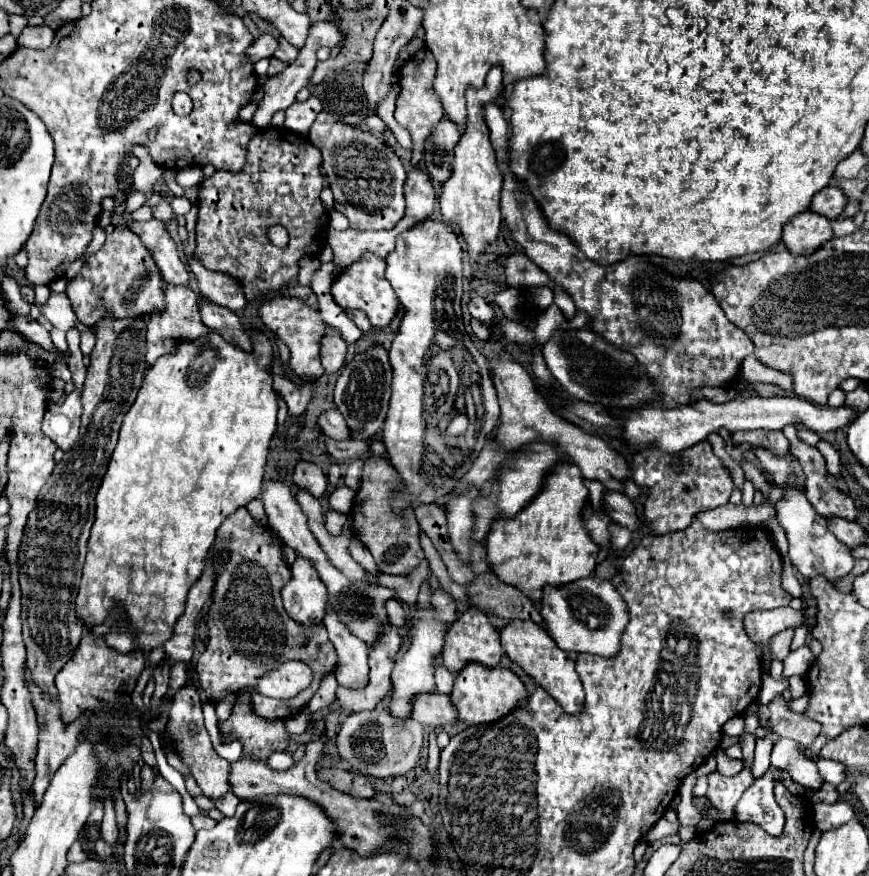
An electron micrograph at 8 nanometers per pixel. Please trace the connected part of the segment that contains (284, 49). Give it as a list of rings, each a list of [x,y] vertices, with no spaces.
[[[277,37],[277,41],[279,41],[279,47],[277,47],[277,51],[273,53],[273,57],[281,59],[281,61],[285,61],[285,63],[293,63],[293,61],[297,59],[299,51],[297,51],[293,45],[289,45],[289,43],[285,41],[285,37]]]

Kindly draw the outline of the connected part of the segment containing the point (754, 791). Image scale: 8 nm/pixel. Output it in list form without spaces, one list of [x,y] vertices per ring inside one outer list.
[[[769,767],[767,773],[757,779],[739,799],[737,807],[735,807],[735,819],[737,821],[751,821],[757,823],[759,827],[763,827],[769,835],[779,837],[783,831],[783,811],[779,809],[779,805],[775,803],[775,795],[773,795],[773,783],[775,781],[783,781],[789,787],[791,793],[801,795],[803,787],[799,787],[785,771],[777,769],[777,767]]]

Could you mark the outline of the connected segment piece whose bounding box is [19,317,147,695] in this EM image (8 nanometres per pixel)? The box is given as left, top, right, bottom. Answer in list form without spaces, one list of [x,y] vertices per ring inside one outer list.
[[[103,319],[97,331],[97,343],[91,351],[91,363],[87,367],[87,379],[83,385],[83,417],[81,417],[81,435],[77,443],[65,451],[63,459],[55,465],[53,475],[47,479],[37,495],[37,507],[29,513],[25,535],[19,547],[19,583],[21,583],[21,621],[23,621],[23,639],[27,647],[27,665],[31,669],[33,681],[45,691],[55,695],[55,675],[61,667],[73,657],[79,641],[83,639],[83,625],[75,617],[75,597],[81,579],[81,569],[87,553],[87,539],[95,517],[95,493],[101,485],[101,479],[107,471],[109,457],[117,443],[117,433],[121,429],[123,417],[133,405],[137,391],[145,375],[145,329],[147,319]]]

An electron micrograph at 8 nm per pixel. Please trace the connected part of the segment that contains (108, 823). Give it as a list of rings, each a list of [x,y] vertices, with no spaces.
[[[111,801],[105,803],[105,817],[103,817],[103,823],[101,823],[101,835],[109,845],[117,843],[117,823],[115,823],[115,811],[113,811]]]

